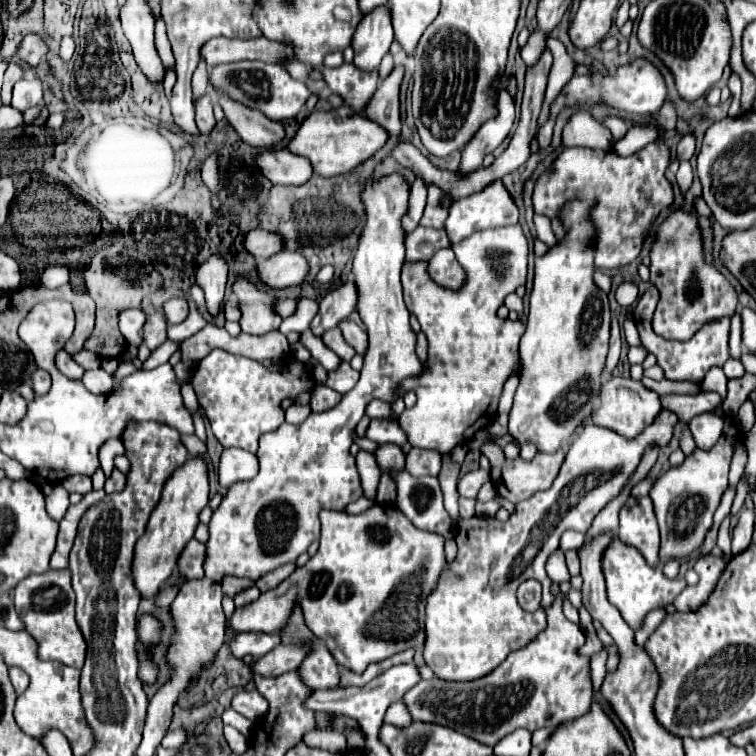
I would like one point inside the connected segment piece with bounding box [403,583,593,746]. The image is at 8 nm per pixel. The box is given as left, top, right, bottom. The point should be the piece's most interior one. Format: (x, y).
(539, 686)

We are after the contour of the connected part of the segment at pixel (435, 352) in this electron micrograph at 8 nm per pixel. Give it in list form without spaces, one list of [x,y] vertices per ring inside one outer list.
[[[505,226],[495,230],[483,230],[471,234],[457,246],[453,246],[457,262],[467,272],[467,284],[461,290],[453,291],[435,283],[427,272],[428,262],[407,262],[401,272],[403,294],[407,310],[419,320],[421,332],[429,342],[427,368],[419,376],[403,380],[395,390],[395,400],[403,398],[407,392],[415,392],[416,405],[405,409],[398,422],[413,447],[433,448],[441,454],[449,452],[455,444],[467,442],[477,430],[487,428],[495,420],[497,404],[503,394],[503,386],[513,374],[521,374],[519,340],[525,328],[513,328],[511,320],[497,318],[497,306],[501,306],[503,296],[515,292],[515,288],[525,284],[527,276],[527,240],[519,226]]]

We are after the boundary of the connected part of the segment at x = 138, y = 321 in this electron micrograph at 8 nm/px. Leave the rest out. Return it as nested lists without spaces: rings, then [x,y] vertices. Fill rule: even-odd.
[[[139,308],[126,309],[119,313],[118,326],[121,334],[125,336],[125,340],[129,347],[127,358],[135,358],[137,356],[138,347],[142,344],[141,326],[145,322],[145,316]]]

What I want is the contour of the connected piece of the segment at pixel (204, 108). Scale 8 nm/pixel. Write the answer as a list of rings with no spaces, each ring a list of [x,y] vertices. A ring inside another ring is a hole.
[[[205,96],[205,98],[201,98],[195,106],[197,106],[197,118],[195,118],[195,120],[197,120],[197,128],[199,128],[201,134],[209,136],[211,130],[215,128],[215,118],[213,118],[213,104],[211,104],[211,98]]]

